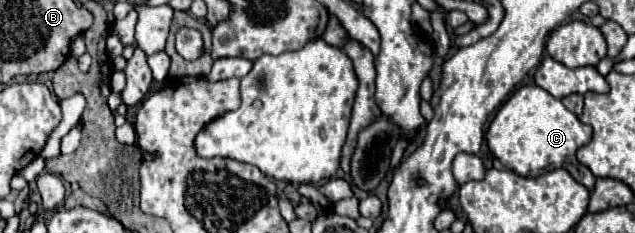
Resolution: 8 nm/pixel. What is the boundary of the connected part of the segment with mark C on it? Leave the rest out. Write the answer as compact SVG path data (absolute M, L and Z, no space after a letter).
M524 85L516 89L498 109L486 133L490 151L508 171L518 173L520 177L536 177L562 167L580 179L586 187L590 187L590 181L596 179L586 165L576 161L576 151L590 139L592 127L580 123L580 119L568 111L560 99L552 97L538 85Z

